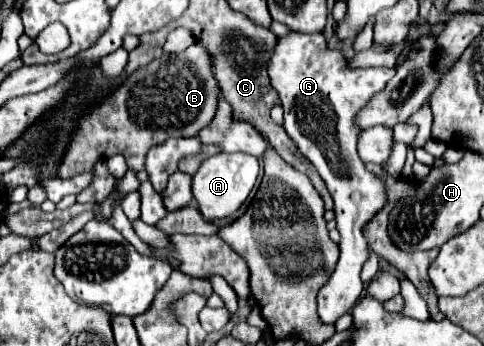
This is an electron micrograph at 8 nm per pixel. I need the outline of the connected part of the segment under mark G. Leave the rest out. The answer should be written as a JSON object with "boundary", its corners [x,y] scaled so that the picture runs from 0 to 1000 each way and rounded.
{"boundary":[[[607,92],[591,110],[574,110],[554,185],[554,214],[566,260],[579,272],[579,306],[587,312],[587,376],[612,416],[616,439],[657,491],[690,578],[694,647],[707,682],[702,751],[678,815],[657,844],[657,919],[665,936],[694,936],[707,908],[727,896],[752,844],[744,786],[752,757],[764,746],[752,659],[802,584],[793,520],[760,497],[740,451],[744,364],[736,364],[736,329],[760,301],[769,272],[793,260],[818,202],[723,197],[711,150],[678,139],[665,98]]]}

